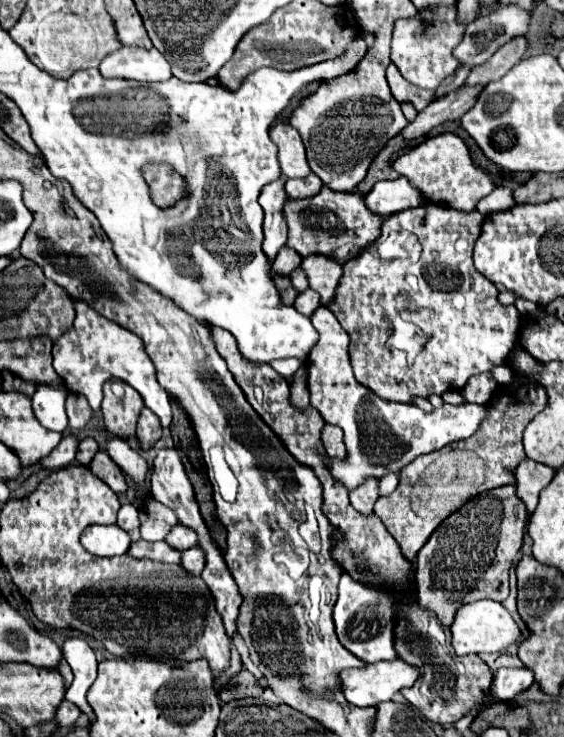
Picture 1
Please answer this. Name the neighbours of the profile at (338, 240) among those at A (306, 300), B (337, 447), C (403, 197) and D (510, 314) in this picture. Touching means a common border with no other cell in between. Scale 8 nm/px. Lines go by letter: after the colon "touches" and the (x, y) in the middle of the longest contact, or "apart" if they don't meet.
A: apart
B: apart
C: touches (369, 210)
D: touches (359, 252)

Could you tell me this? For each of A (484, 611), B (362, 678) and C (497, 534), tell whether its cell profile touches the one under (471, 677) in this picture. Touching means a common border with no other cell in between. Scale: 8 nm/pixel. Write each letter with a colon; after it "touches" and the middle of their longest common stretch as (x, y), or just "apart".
A: touches (454, 647)
B: touches (414, 683)
C: touches (432, 612)

